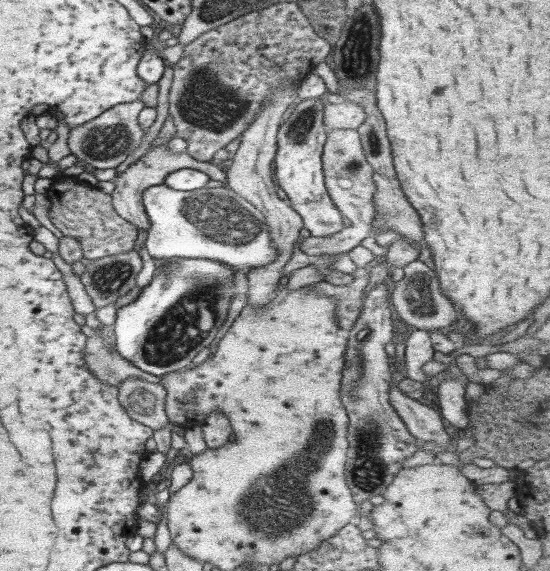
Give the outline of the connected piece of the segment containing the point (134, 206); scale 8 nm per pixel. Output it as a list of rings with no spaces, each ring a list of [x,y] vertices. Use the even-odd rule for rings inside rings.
[[[163,144],[162,146],[156,146],[153,150],[149,150],[149,152],[143,154],[139,160],[130,164],[121,174],[115,176],[113,179],[114,189],[110,193],[115,213],[125,219],[127,223],[134,225],[137,230],[147,232],[150,228],[150,223],[144,212],[142,191],[146,187],[161,184],[168,173],[183,168],[198,169],[205,173],[205,175],[208,175],[210,180],[220,181],[224,187],[226,187],[226,173],[221,171],[221,166],[216,167],[211,163],[201,164],[186,152],[169,152],[166,148],[166,144]]]

